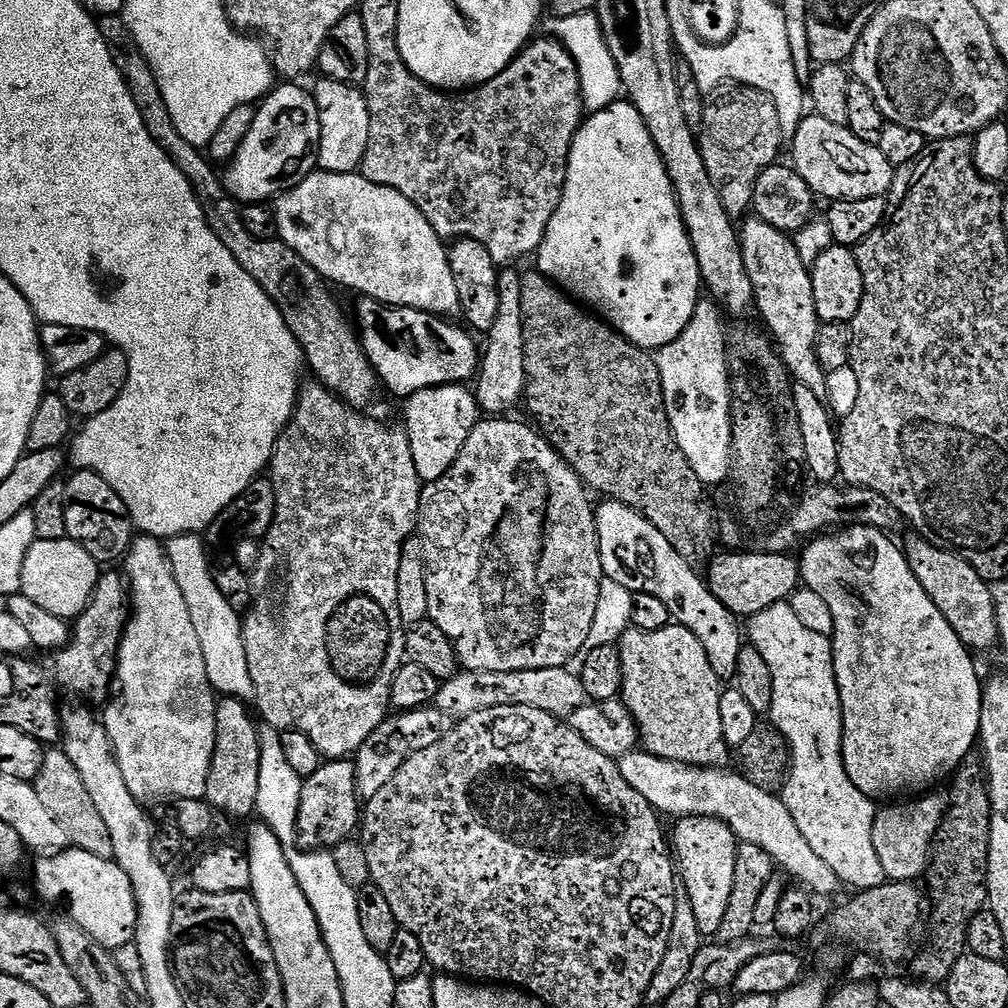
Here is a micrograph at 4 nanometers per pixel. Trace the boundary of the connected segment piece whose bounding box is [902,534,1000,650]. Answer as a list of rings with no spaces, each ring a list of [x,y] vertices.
[[[912,534],[908,541],[903,541],[902,547],[910,570],[914,570],[918,582],[922,582],[922,590],[926,590],[926,594],[930,594],[930,602],[942,610],[942,618],[954,626],[954,634],[958,634],[961,642],[970,650],[995,649],[1000,631],[989,581],[982,579],[978,570],[974,570],[974,566],[970,566],[970,562],[963,560],[957,552],[929,544],[918,534]]]

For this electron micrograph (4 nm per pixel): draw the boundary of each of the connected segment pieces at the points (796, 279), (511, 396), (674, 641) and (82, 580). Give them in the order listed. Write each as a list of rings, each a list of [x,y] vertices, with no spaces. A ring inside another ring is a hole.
[[[754,214],[749,215],[747,219],[743,221],[744,225],[739,225],[738,231],[740,233],[740,249],[742,250],[742,262],[746,262],[746,274],[750,274],[750,286],[754,290],[754,308],[760,316],[764,319],[767,335],[774,341],[775,349],[779,353],[779,357],[786,369],[787,375],[791,377],[793,381],[802,386],[810,386],[810,390],[814,390],[814,394],[818,394],[818,398],[823,401],[827,401],[828,395],[826,394],[826,382],[828,381],[827,375],[822,365],[818,362],[818,354],[816,353],[816,339],[818,338],[818,330],[820,329],[822,321],[818,318],[818,314],[814,310],[814,290],[812,289],[812,273],[809,265],[800,256],[800,251],[796,248],[795,239],[789,233],[778,230],[774,226],[770,226],[770,222],[762,222]]]
[[[512,266],[505,267],[498,278],[498,314],[494,326],[486,334],[488,340],[482,344],[482,367],[474,380],[476,401],[481,413],[500,418],[516,403],[521,403],[526,386],[524,369],[524,319],[522,318],[521,273]]]
[[[673,622],[662,630],[649,632],[629,627],[620,637],[618,647],[622,658],[620,691],[640,729],[643,751],[701,768],[727,765],[730,749],[722,734],[722,682],[710,667],[702,642],[690,630]]]
[[[67,538],[62,540],[35,540],[26,554],[26,562],[22,562],[22,586],[19,595],[30,598],[58,618],[72,622],[81,616],[86,606],[92,600],[102,575],[102,568],[98,561],[78,542]]]

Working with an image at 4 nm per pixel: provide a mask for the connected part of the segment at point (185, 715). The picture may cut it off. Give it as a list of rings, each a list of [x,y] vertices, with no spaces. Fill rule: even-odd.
[[[137,535],[122,561],[122,572],[130,593],[130,615],[116,655],[116,675],[106,700],[108,709],[104,716],[102,712],[112,753],[136,800],[148,802],[151,796],[202,800],[216,746],[218,694],[210,686],[206,658],[190,619],[190,606],[186,606],[186,598],[182,598],[182,590],[174,578],[165,541],[155,536]]]

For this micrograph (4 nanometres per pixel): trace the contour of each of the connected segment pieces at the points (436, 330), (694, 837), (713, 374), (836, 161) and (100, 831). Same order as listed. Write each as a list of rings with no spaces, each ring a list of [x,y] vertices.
[[[367,298],[357,300],[360,301],[356,304],[355,323],[358,325],[360,342],[369,362],[372,363],[372,369],[376,371],[379,383],[383,387],[385,384],[394,395],[407,398],[418,390],[426,390],[439,384],[464,384],[477,375],[478,344],[471,340],[473,337],[459,323],[452,324],[456,322],[417,308],[394,308],[391,304],[382,304],[378,300]]]
[[[686,816],[675,821],[676,829],[671,829],[670,842],[674,847],[674,860],[678,865],[678,874],[682,879],[682,890],[690,894],[690,906],[694,906],[694,918],[698,922],[701,937],[712,938],[722,926],[722,917],[730,902],[730,890],[734,890],[734,862],[738,841],[730,830],[714,816]]]
[[[701,299],[694,318],[666,347],[655,353],[662,378],[662,394],[674,438],[705,486],[729,479],[732,454],[732,398],[729,380],[725,317],[711,299]]]
[[[815,114],[805,115],[798,130],[790,137],[790,144],[791,167],[810,185],[817,197],[825,196],[825,201],[887,197],[892,189],[894,166],[886,162],[886,154],[882,154],[877,145],[854,138],[851,130],[843,124],[826,122],[826,118]]]
[[[52,746],[44,753],[42,770],[36,775],[34,787],[38,798],[42,798],[42,806],[54,814],[58,826],[66,830],[69,841],[75,847],[86,850],[90,854],[98,854],[98,858],[112,859],[114,854],[114,842],[110,842],[110,830],[106,821],[98,814],[90,794],[86,794],[86,785],[74,770],[74,762],[59,747]]]

